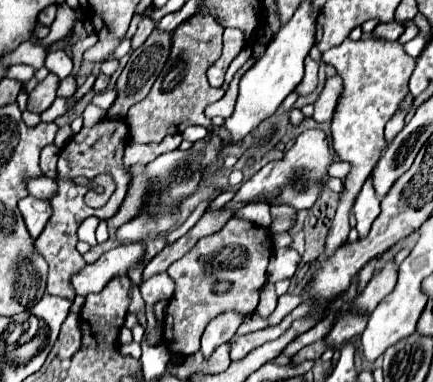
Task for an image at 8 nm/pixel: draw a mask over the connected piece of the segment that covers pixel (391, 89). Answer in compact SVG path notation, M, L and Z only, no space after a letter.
M345 38L343 44L321 52L321 62L331 64L337 70L337 74L343 78L343 92L339 96L335 114L331 118L331 148L339 162L351 164L351 170L343 180L343 192L339 196L335 220L327 236L325 254L331 256L339 246L343 246L343 242L347 242L347 234L351 230L349 214L351 214L353 202L363 182L375 168L377 160L385 152L387 140L383 136L383 128L387 120L397 112L403 98L409 94L407 82L411 78L415 58L411 58L399 42L377 40L377 38L353 42L351 38Z

